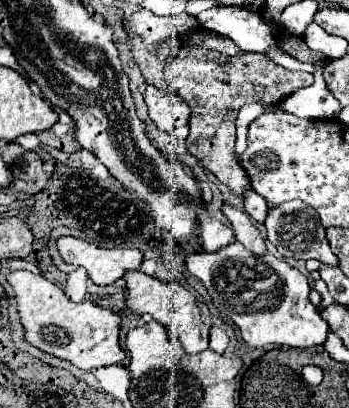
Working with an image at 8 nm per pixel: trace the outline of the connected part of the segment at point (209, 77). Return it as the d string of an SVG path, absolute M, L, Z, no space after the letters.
M203 46L187 48L177 68L165 68L165 78L191 106L187 150L237 196L243 196L249 186L249 178L235 158L235 120L239 108L245 104L273 102L273 98L281 98L281 94L293 94L299 88L313 84L311 72L285 70L263 54L243 52L237 56L225 56Z

